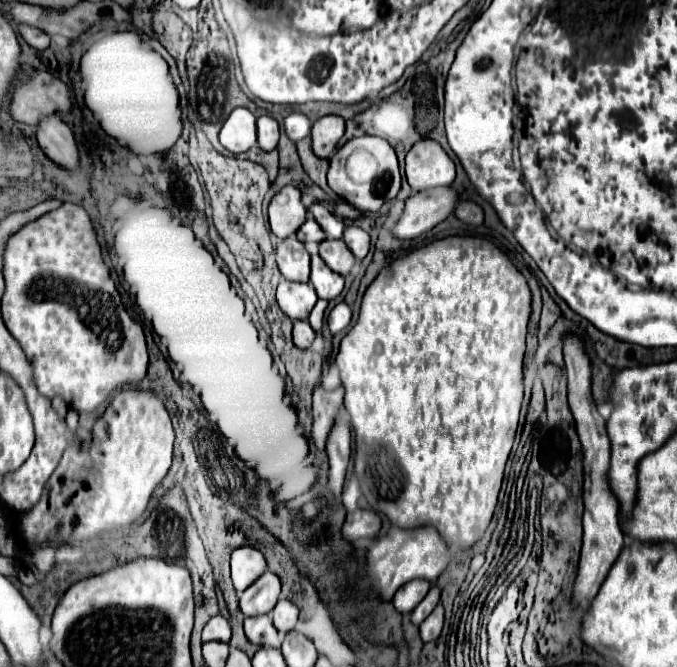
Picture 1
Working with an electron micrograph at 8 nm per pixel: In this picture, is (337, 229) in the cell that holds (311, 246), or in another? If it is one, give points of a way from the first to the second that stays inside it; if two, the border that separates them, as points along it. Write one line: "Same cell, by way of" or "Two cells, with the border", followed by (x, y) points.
Two cells, with the border (308, 214), (313, 215), (315, 221), (322, 227), (322, 230), (326, 233), (326, 239)

